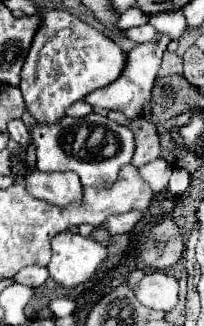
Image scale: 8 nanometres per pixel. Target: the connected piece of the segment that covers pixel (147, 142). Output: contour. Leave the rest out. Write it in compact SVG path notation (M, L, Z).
M109 111L107 115L111 121L117 121L119 125L129 127L135 133L135 155L133 155L133 165L135 167L143 167L155 159L161 157L161 143L159 143L159 135L157 135L157 127L147 121L145 117L137 117L137 119L125 119L125 115L117 113L117 111Z

